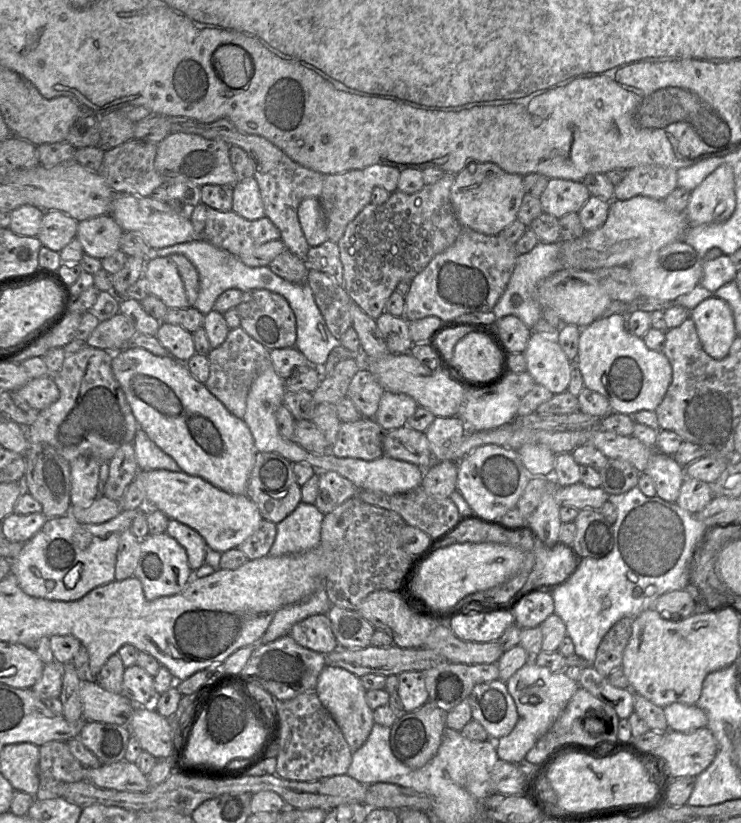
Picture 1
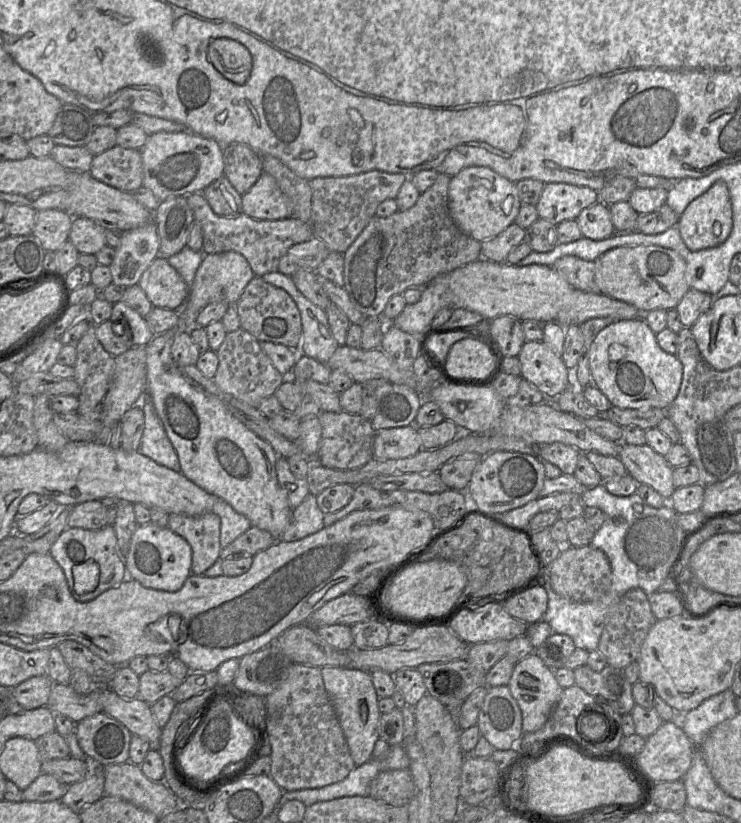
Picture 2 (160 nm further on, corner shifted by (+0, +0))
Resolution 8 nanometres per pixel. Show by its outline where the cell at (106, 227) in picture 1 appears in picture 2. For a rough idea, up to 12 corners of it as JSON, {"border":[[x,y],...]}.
{"border":[[73,217],[69,240],[79,253],[96,254],[105,228]]}

